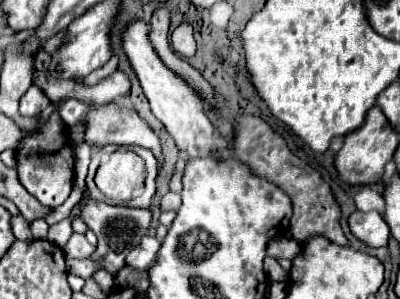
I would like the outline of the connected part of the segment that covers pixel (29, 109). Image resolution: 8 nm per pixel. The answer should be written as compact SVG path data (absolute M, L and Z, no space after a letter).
M31 86L25 96L21 98L21 104L19 104L19 114L21 116L39 116L43 112L43 108L47 108L51 104L51 100L37 88L37 86Z

